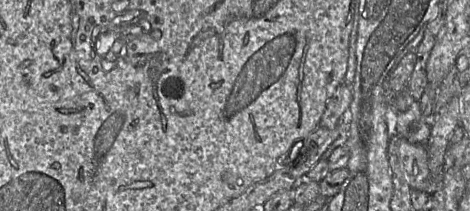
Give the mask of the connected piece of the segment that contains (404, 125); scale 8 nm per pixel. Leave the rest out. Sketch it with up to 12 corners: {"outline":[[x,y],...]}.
{"outline":[[418,101],[397,113],[396,135],[426,144],[431,120]]}

